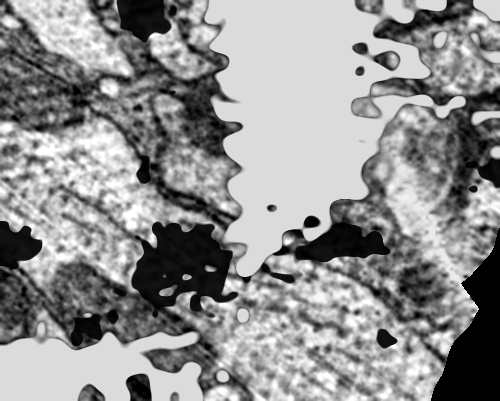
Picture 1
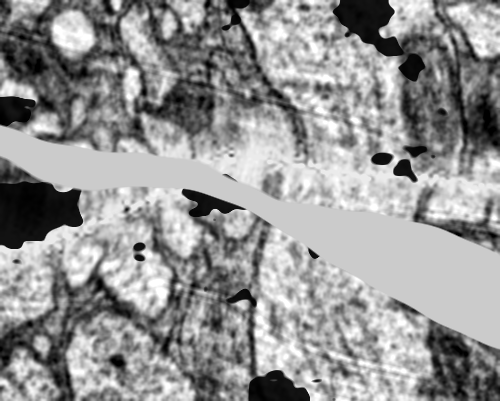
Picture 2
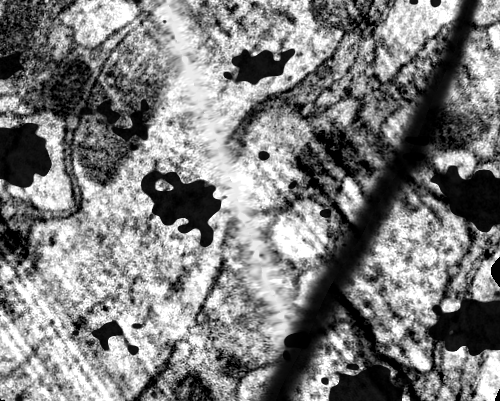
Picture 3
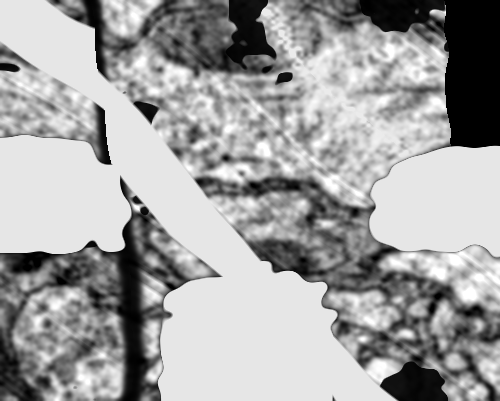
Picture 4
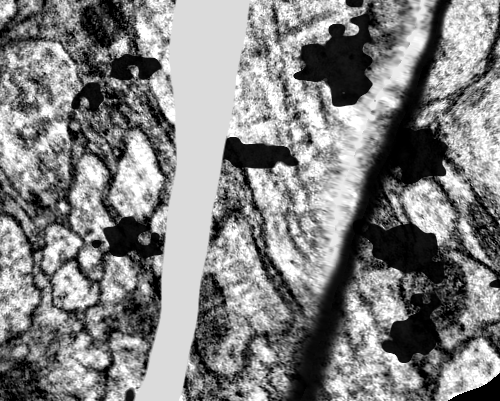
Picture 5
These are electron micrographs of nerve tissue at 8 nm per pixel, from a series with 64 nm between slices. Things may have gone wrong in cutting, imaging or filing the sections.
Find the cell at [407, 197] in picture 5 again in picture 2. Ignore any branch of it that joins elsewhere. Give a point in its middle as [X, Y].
[487, 26]

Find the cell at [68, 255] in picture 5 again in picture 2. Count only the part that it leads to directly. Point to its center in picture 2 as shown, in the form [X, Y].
[81, 262]

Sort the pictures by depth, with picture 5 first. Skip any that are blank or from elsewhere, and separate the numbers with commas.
5, 4, 1, 3, 2

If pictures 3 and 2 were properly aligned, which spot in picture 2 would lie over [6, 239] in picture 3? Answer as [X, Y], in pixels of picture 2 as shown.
[447, 342]

